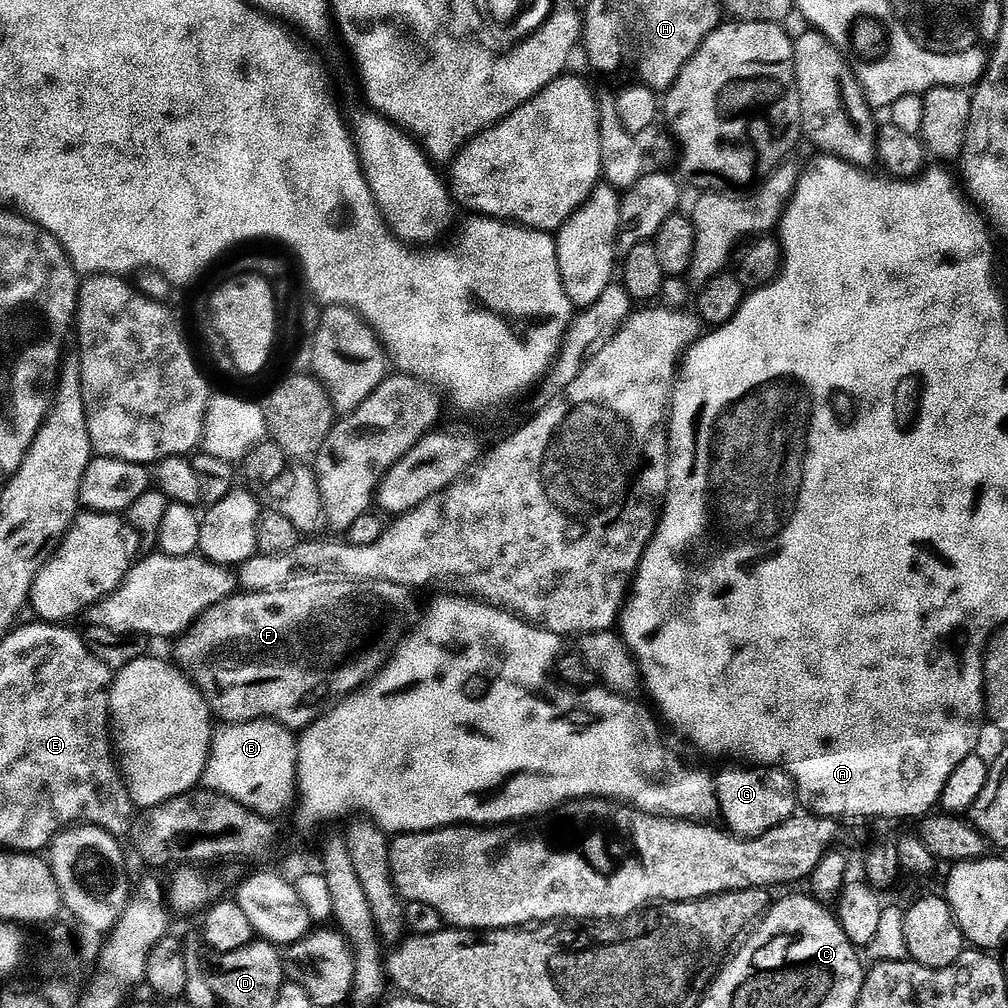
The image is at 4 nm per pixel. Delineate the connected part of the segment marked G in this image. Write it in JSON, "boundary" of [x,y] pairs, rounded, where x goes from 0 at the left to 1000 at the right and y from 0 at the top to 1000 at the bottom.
{"boundary":[[[742,760],[722,762],[711,771],[708,781],[712,787],[712,800],[718,804],[721,820],[735,833],[747,833],[776,815],[791,809],[792,779],[774,760]]]}

